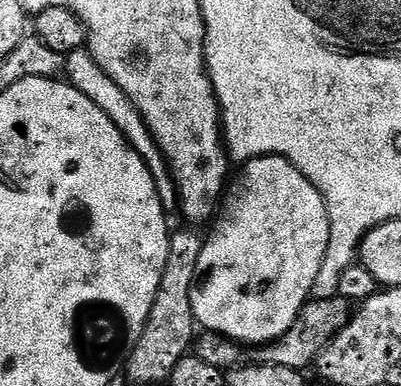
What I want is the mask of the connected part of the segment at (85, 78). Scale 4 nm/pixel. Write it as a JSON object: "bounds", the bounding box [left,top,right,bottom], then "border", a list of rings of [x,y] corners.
{"bounds":[66,49,178,212],"border":[[[81,49],[66,56],[66,79],[74,89],[78,89],[78,93],[90,97],[90,101],[94,101],[94,105],[98,105],[98,109],[102,109],[102,113],[106,113],[106,117],[114,121],[114,125],[118,125],[122,137],[126,137],[128,144],[136,150],[138,157],[142,157],[142,161],[150,169],[165,212],[175,212],[178,207],[176,184],[172,182],[172,173],[168,170],[167,163],[164,162],[164,154],[158,149],[150,129],[144,124],[132,102],[122,93],[122,89],[118,89],[118,85],[114,85],[114,81],[106,77],[106,73],[93,61],[92,54],[87,49]]]}

